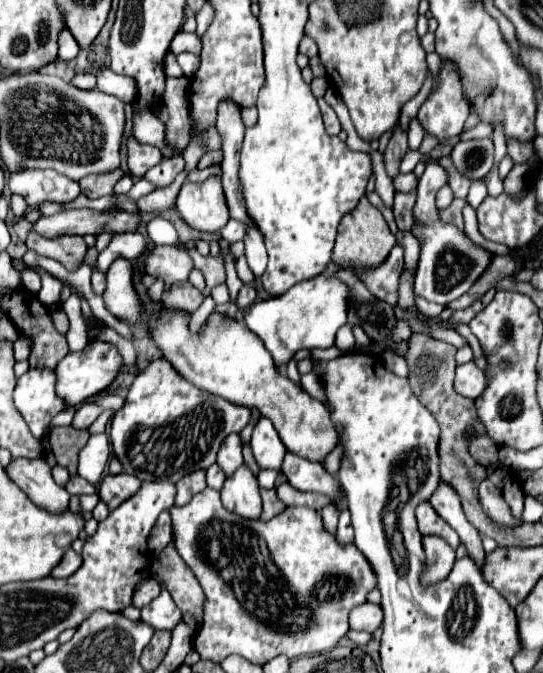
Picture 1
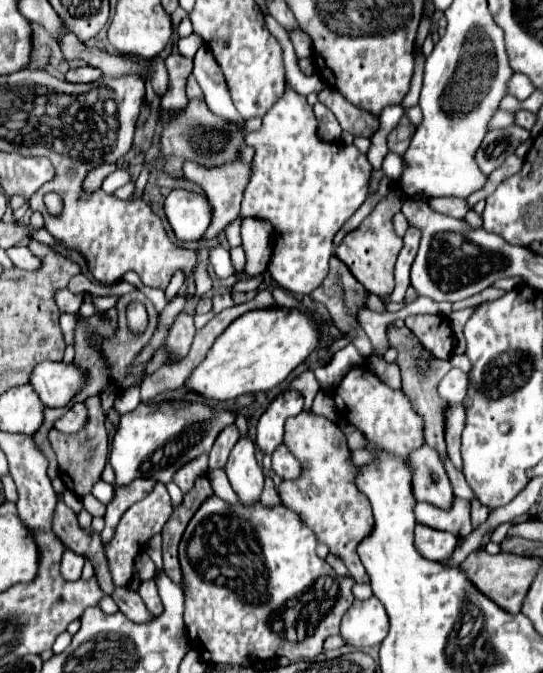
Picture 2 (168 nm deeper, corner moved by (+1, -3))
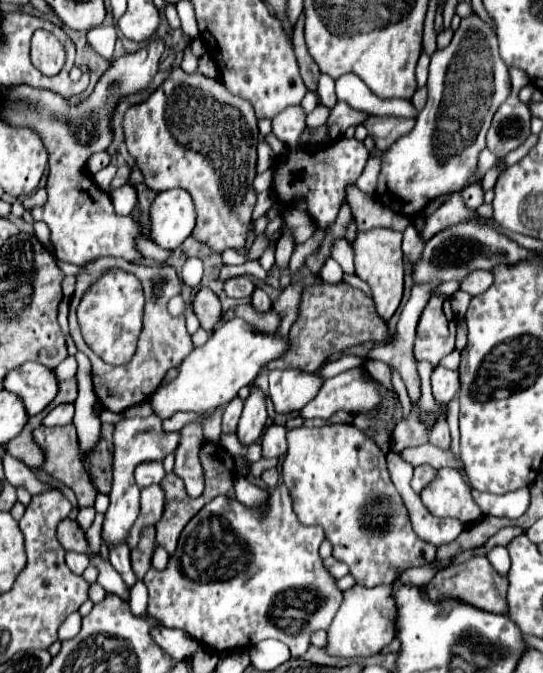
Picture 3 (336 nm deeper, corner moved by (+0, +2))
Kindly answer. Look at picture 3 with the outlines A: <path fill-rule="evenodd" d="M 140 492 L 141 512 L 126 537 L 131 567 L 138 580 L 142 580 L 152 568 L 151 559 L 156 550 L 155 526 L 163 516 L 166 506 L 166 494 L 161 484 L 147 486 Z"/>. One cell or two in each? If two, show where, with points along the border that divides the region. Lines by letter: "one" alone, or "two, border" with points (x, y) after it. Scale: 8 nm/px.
A: two, border (154, 527), (152, 525), (146, 527), (142, 531), (138, 543), (130, 550)

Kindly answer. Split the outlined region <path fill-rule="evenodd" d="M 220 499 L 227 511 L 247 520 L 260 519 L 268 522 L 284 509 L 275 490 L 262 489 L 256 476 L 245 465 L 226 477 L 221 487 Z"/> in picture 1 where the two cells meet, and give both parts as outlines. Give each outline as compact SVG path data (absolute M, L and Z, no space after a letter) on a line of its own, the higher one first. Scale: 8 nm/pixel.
M241 465L234 474L226 477L221 487L220 499L227 511L247 520L260 519L262 499L260 484L247 466Z
M260 489L260 496L262 499L262 513L260 520L268 522L275 516L278 516L280 512L283 512L284 504L277 498L274 489Z

